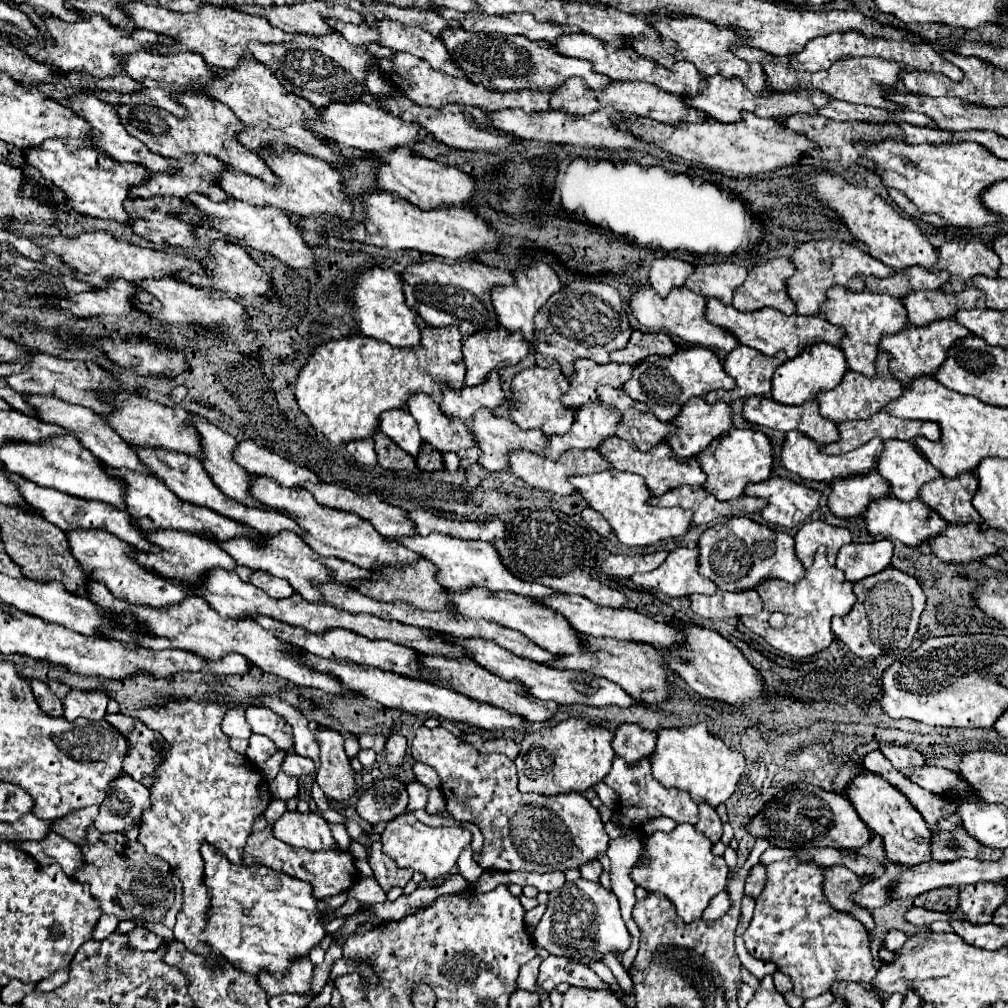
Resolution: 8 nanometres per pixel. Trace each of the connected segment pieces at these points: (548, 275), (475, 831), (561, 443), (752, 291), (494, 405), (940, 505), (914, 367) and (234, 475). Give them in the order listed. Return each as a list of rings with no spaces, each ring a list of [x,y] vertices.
[[[538,262],[532,268],[524,268],[520,272],[516,272],[514,286],[500,286],[500,288],[494,288],[494,292],[492,292],[492,300],[494,300],[494,308],[498,312],[500,324],[508,332],[522,332],[524,338],[530,342],[530,346],[534,346],[534,316],[540,312],[542,304],[546,304],[550,300],[552,294],[562,290],[562,286],[564,284],[556,276],[556,272],[548,264],[542,264],[542,262]]]
[[[458,822],[462,828],[468,828],[470,832],[472,833],[472,844],[471,848],[474,853],[479,853],[479,850],[482,849],[484,838],[482,833],[480,832],[480,828],[474,828],[472,824],[464,824],[464,822]]]
[[[604,402],[586,404],[584,408],[576,410],[576,420],[568,434],[550,436],[550,452],[546,452],[546,458],[558,460],[558,456],[568,450],[598,448],[602,440],[616,436],[618,420],[622,420],[620,412],[614,412],[614,408],[606,408]]]
[[[774,258],[748,272],[746,282],[736,290],[732,306],[740,312],[754,312],[772,306],[784,314],[794,314],[794,300],[786,296],[786,280],[794,274],[788,258]]]
[[[492,372],[488,376],[488,380],[482,382],[482,384],[472,386],[472,388],[464,386],[460,396],[458,396],[458,392],[444,388],[444,400],[440,402],[440,408],[446,414],[458,416],[466,422],[466,420],[470,420],[470,416],[474,416],[474,412],[478,412],[478,408],[490,408],[490,410],[496,412],[508,400],[510,398],[502,390],[502,382],[498,378],[498,374]]]
[[[962,474],[954,480],[940,476],[920,488],[920,500],[938,512],[948,524],[968,524],[972,520],[986,530],[988,526],[972,506],[976,492],[978,480],[974,474]]]
[[[936,320],[928,328],[914,326],[914,328],[900,332],[900,334],[884,336],[880,342],[880,348],[886,350],[888,354],[892,354],[890,370],[902,382],[902,386],[908,386],[910,378],[934,376],[934,372],[938,372],[938,368],[944,364],[952,344],[956,344],[958,340],[962,340],[966,336],[970,336],[970,330],[960,326],[956,320]]]
[[[192,416],[192,422],[196,424],[196,428],[198,428],[200,436],[202,436],[202,450],[204,450],[202,464],[206,468],[206,472],[212,476],[214,484],[230,498],[234,498],[234,500],[238,500],[242,504],[248,504],[252,508],[262,508],[262,504],[258,506],[258,502],[250,496],[250,480],[254,480],[256,474],[252,474],[252,472],[248,474],[248,472],[244,472],[244,468],[240,464],[234,464],[234,448],[238,448],[238,440],[234,436],[226,434],[224,430],[216,428],[214,424],[206,422],[202,416]]]

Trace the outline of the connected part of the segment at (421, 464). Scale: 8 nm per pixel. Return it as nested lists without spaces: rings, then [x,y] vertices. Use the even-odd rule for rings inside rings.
[[[422,444],[422,450],[416,458],[416,464],[420,470],[426,470],[426,472],[434,472],[434,470],[444,470],[444,458],[442,458],[442,452],[438,452],[434,446],[430,444]]]

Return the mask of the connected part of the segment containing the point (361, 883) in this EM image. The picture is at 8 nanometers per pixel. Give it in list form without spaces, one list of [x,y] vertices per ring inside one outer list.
[[[362,878],[350,887],[348,896],[364,902],[364,904],[380,904],[386,902],[386,892],[374,878]]]

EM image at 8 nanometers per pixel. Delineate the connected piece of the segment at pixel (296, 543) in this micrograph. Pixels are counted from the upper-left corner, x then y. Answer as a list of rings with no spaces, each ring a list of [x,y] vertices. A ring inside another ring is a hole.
[[[280,532],[278,536],[266,536],[266,544],[258,546],[252,544],[250,540],[228,540],[220,544],[226,552],[230,552],[230,556],[234,556],[234,560],[242,566],[250,566],[254,570],[264,570],[270,572],[272,576],[278,578],[286,578],[292,588],[302,594],[306,600],[310,602],[326,602],[322,600],[322,596],[318,596],[318,584],[326,584],[326,580],[330,580],[330,584],[342,584],[344,588],[350,588],[350,584],[346,584],[346,580],[368,580],[368,576],[372,578],[372,570],[364,570],[358,568],[356,564],[350,564],[346,560],[338,560],[338,558],[326,558],[326,556],[318,556],[310,546],[304,544],[304,540],[300,540],[298,534],[294,532]]]

